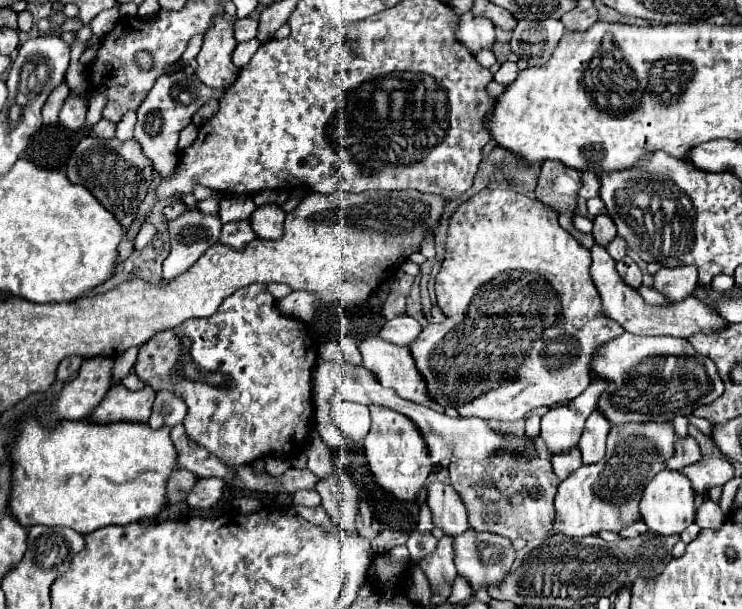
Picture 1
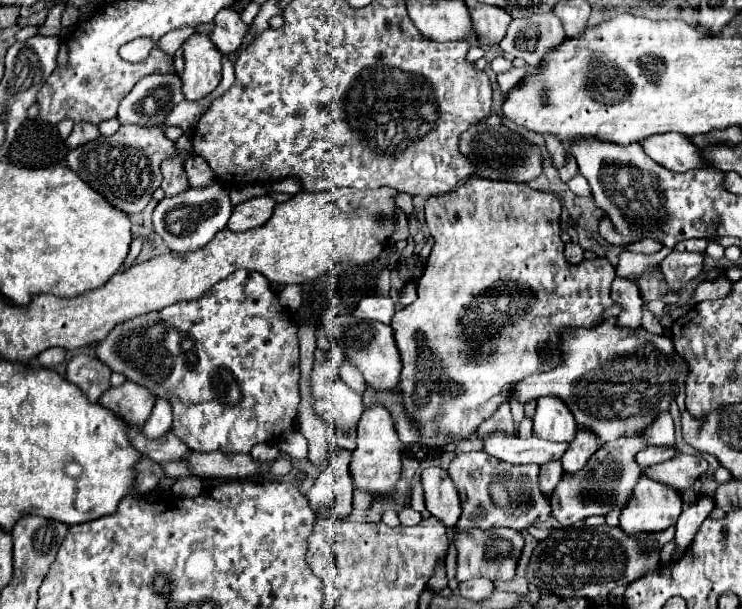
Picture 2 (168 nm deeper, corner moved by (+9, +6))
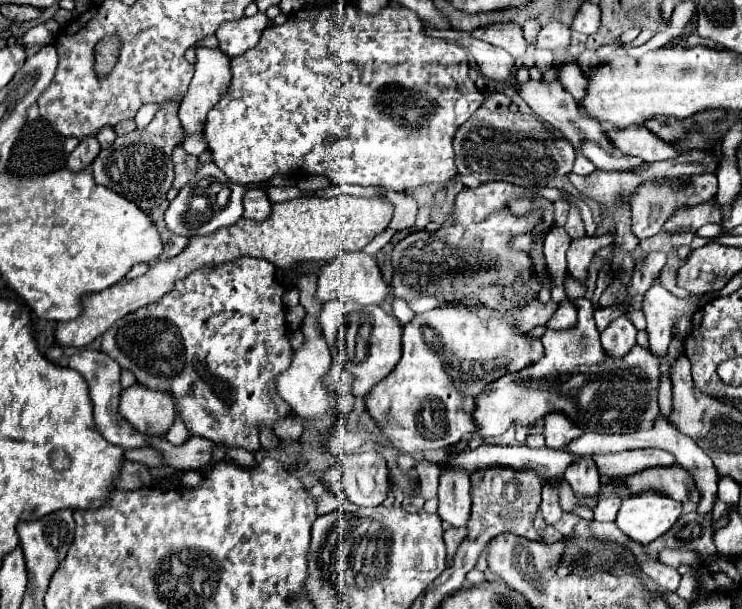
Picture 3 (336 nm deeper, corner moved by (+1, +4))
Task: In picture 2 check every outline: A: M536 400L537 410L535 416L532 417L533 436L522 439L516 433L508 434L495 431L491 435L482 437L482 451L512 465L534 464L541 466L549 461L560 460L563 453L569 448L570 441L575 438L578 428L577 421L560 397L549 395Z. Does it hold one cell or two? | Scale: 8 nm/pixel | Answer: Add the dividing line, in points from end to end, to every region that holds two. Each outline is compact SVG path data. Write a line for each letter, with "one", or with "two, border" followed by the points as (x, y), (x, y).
A: two, border (533, 435), (556, 442), (569, 442)

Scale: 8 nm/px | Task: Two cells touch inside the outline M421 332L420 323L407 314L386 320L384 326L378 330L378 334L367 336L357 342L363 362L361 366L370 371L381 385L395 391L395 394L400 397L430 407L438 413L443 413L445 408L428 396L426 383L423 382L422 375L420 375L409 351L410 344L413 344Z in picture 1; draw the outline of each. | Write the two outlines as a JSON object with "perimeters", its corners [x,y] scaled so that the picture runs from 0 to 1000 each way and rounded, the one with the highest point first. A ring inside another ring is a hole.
{"perimeters":[[[[546,517],[520,525],[518,535],[509,542],[513,557],[538,568],[553,568],[567,548],[569,537],[561,524]]],[[[509,548],[495,552],[481,562],[482,573],[487,580],[487,601],[499,609],[505,622],[509,622],[513,632],[532,642],[532,647],[539,649],[553,660],[566,662],[573,668],[580,668],[590,678],[597,678],[600,670],[586,662],[577,650],[574,629],[570,627],[569,616],[562,606],[558,589],[551,576],[551,568],[538,568],[531,563],[524,563],[519,557],[513,557]]]]}

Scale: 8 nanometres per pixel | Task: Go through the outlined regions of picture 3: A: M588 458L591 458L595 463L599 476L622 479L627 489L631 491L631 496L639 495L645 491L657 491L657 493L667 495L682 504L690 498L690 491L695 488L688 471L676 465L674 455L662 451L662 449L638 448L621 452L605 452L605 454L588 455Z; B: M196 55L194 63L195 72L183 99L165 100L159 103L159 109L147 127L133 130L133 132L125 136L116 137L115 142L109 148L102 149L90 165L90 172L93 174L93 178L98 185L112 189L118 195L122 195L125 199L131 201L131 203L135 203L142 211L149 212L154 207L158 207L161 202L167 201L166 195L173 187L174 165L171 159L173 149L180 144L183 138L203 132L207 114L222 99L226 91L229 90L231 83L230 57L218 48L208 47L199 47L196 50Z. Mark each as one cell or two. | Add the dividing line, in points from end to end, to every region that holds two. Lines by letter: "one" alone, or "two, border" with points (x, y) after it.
A: two, border (675, 465), (649, 467), (621, 478)
B: two, border (180, 100), (177, 118), (182, 130), (182, 138)

